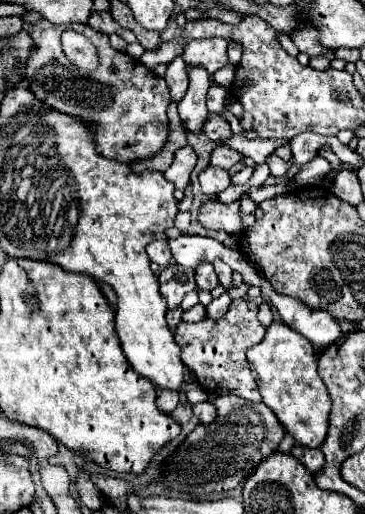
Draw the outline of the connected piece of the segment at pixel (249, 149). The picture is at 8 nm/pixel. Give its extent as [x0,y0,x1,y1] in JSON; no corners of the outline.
[217,136,287,164]

